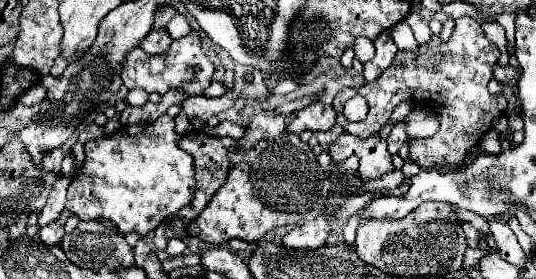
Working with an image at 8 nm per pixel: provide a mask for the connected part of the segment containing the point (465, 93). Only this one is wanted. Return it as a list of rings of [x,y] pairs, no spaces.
[[[459,17],[455,21],[455,31],[447,43],[433,37],[427,45],[419,45],[415,51],[399,51],[395,63],[387,67],[375,81],[357,87],[355,93],[365,97],[369,103],[369,113],[363,121],[351,123],[343,115],[343,105],[349,99],[349,91],[341,91],[333,107],[337,111],[337,123],[351,135],[367,137],[377,133],[387,119],[391,117],[393,109],[401,101],[421,101],[431,99],[433,111],[441,115],[441,129],[431,139],[413,139],[411,143],[411,157],[423,167],[431,167],[441,171],[449,167],[451,171],[459,169],[463,159],[469,151],[473,151],[481,137],[491,129],[493,119],[503,115],[507,109],[507,101],[499,95],[491,95],[488,91],[488,82],[492,78],[492,66],[499,59],[500,52],[496,45],[489,42],[483,35],[479,23],[471,17]]]

